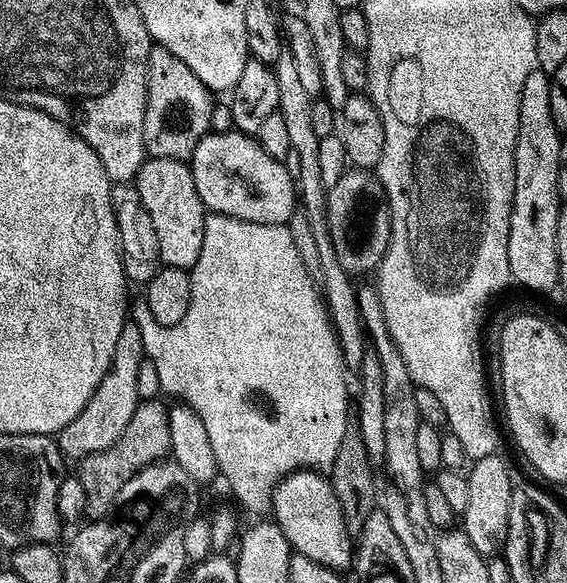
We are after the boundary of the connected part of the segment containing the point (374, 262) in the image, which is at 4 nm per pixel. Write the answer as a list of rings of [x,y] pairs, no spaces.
[[[348,170],[328,188],[328,229],[338,262],[353,277],[379,269],[392,242],[392,213],[384,187],[371,171]]]

